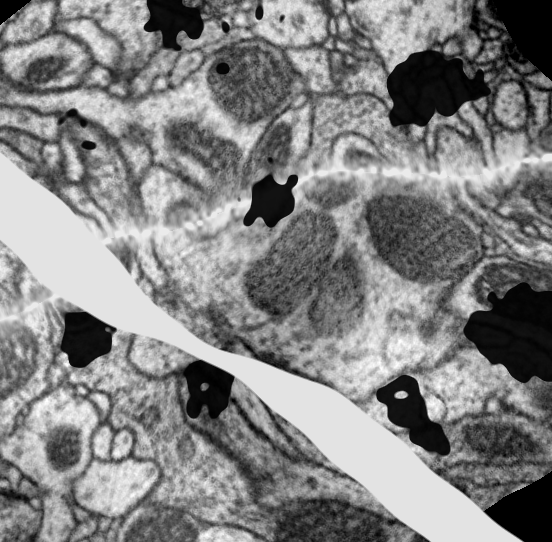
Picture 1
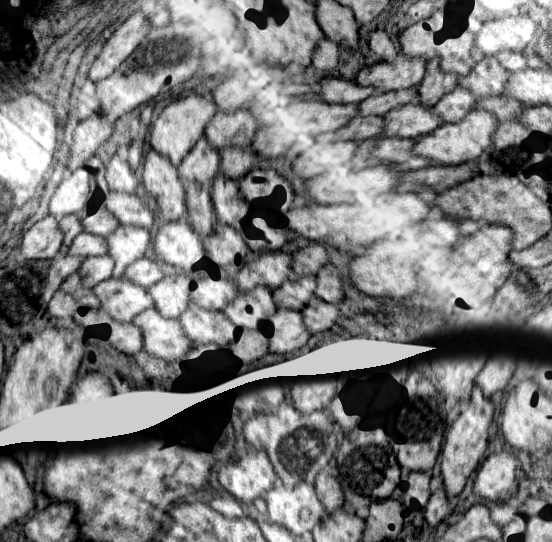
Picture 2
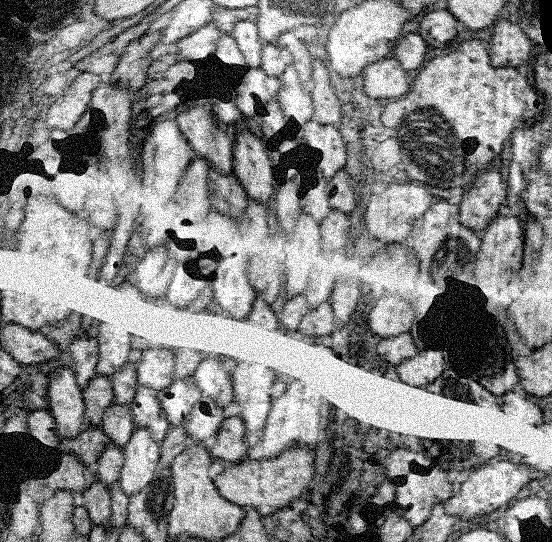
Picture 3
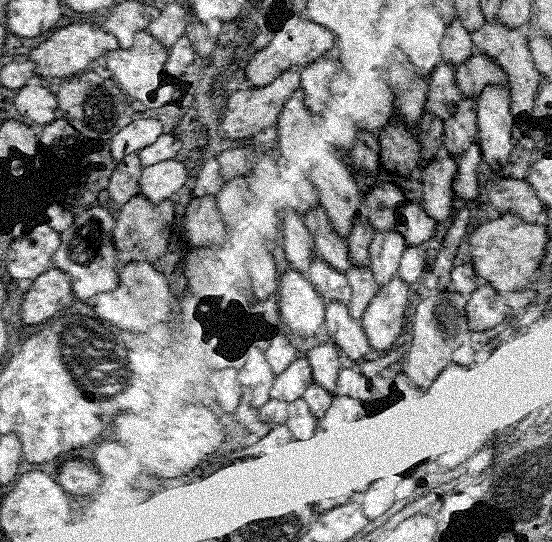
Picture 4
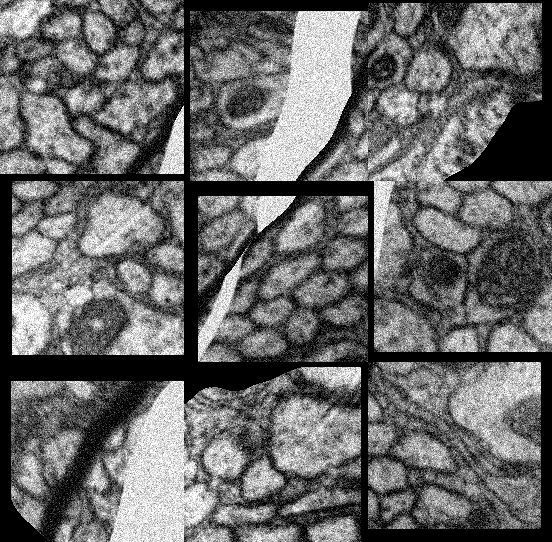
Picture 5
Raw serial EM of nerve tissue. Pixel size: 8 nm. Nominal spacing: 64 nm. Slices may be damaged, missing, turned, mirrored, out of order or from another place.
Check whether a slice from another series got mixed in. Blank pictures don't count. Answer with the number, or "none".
1

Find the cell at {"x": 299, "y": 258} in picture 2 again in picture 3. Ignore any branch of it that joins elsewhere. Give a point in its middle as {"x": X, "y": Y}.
{"x": 292, "y": 315}

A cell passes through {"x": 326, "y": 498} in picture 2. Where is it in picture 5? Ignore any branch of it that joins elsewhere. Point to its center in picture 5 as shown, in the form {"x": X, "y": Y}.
{"x": 368, "y": 101}

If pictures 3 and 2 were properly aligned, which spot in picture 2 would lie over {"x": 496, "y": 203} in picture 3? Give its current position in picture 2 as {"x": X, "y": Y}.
{"x": 250, "y": 490}

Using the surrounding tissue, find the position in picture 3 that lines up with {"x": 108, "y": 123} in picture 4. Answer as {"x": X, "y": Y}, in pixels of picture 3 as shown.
{"x": 449, "y": 384}

